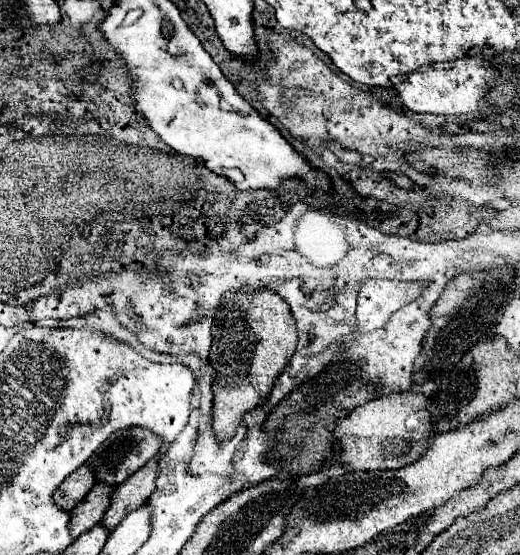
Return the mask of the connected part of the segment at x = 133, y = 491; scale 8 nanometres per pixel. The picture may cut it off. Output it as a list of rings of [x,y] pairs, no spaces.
[[[160,455],[154,457],[150,463],[146,463],[142,471],[136,471],[126,483],[122,483],[122,487],[116,487],[112,491],[110,507],[102,519],[102,525],[106,527],[106,531],[112,531],[114,527],[118,527],[124,515],[128,515],[130,511],[146,503],[148,495],[154,491],[154,481],[158,477],[158,459]]]

